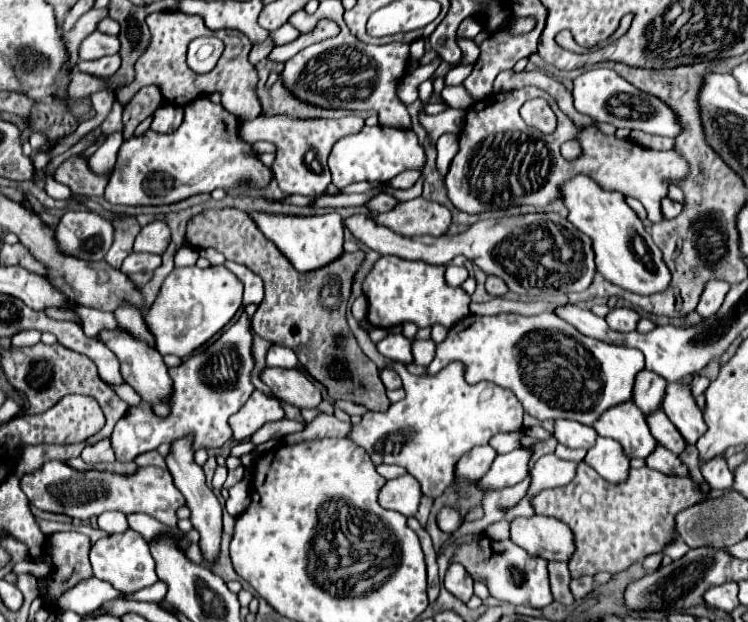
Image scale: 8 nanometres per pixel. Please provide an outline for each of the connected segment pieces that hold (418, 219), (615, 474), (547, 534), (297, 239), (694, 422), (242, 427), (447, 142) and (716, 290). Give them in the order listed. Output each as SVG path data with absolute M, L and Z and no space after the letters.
M422 197L398 203L394 211L380 213L374 219L380 219L384 227L392 227L400 235L444 235L452 225L452 213L434 201Z
M598 437L594 447L588 449L584 461L612 483L620 483L628 477L630 457L624 453L622 445L614 439Z
M544 515L512 519L510 539L546 561L568 561L574 551L572 531L562 521Z
M252 211L250 217L258 225L258 229L270 241L276 243L276 247L290 259L290 263L298 271L314 271L316 267L324 267L324 263L330 263L332 259L336 259L336 255L344 253L342 249L344 227L342 227L342 217L336 211L326 215L310 215L310 217Z
M686 381L668 383L666 395L662 401L662 411L676 425L676 429L680 431L686 443L694 445L706 433L702 411L696 405Z
M254 391L250 399L244 403L244 407L230 417L230 429L234 441L250 439L264 423L278 421L284 417L284 409L280 407L280 401L274 397L266 397L260 391Z
M444 133L436 143L436 147L438 147L438 171L442 175L448 171L448 163L456 155L456 143L458 143L458 135L454 135L454 133Z
M710 279L710 281L704 285L704 291L702 291L702 295L700 295L700 301L698 301L696 311L698 311L702 317L714 315L714 313L720 309L720 305L722 305L722 301L724 301L728 289L730 289L730 285L728 285L726 281Z

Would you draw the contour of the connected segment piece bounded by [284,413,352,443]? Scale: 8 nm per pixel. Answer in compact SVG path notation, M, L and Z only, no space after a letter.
M318 413L316 419L306 425L306 429L298 435L290 435L284 439L284 443L300 443L300 441L314 441L314 439L324 439L324 437L346 437L350 431L350 423L338 421L334 415Z

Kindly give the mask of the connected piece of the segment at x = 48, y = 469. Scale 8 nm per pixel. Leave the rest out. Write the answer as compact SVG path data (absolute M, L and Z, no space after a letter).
M48 461L38 471L26 473L20 479L20 487L28 501L40 511L62 513L72 519L92 519L104 511L122 511L126 515L144 511L170 527L176 527L176 511L186 503L184 495L176 489L172 475L162 467L138 467L132 475L120 475L110 471L76 471L66 461Z

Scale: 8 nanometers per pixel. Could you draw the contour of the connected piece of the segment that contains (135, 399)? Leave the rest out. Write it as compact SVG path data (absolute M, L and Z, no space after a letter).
M124 383L124 385L120 385L120 387L112 387L114 391L116 391L116 395L120 397L120 399L124 399L128 405L140 405L140 395L128 385L128 383Z

